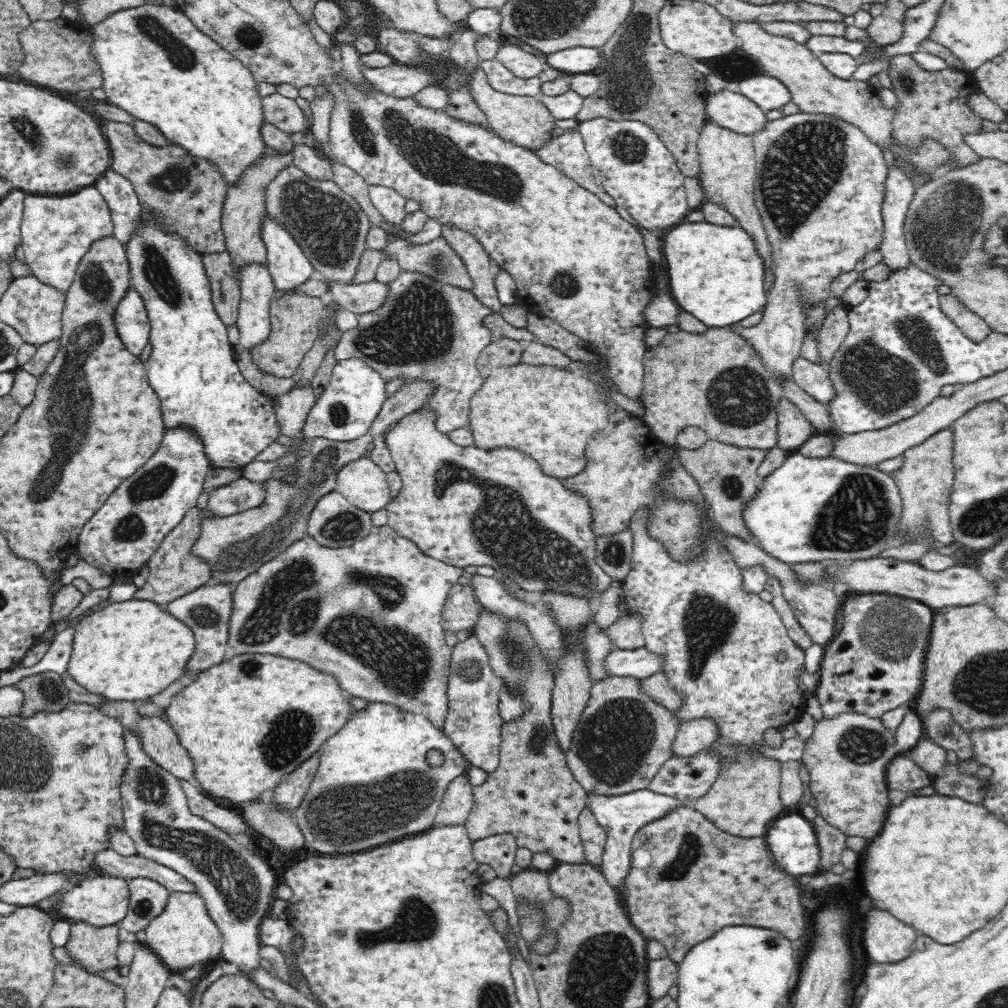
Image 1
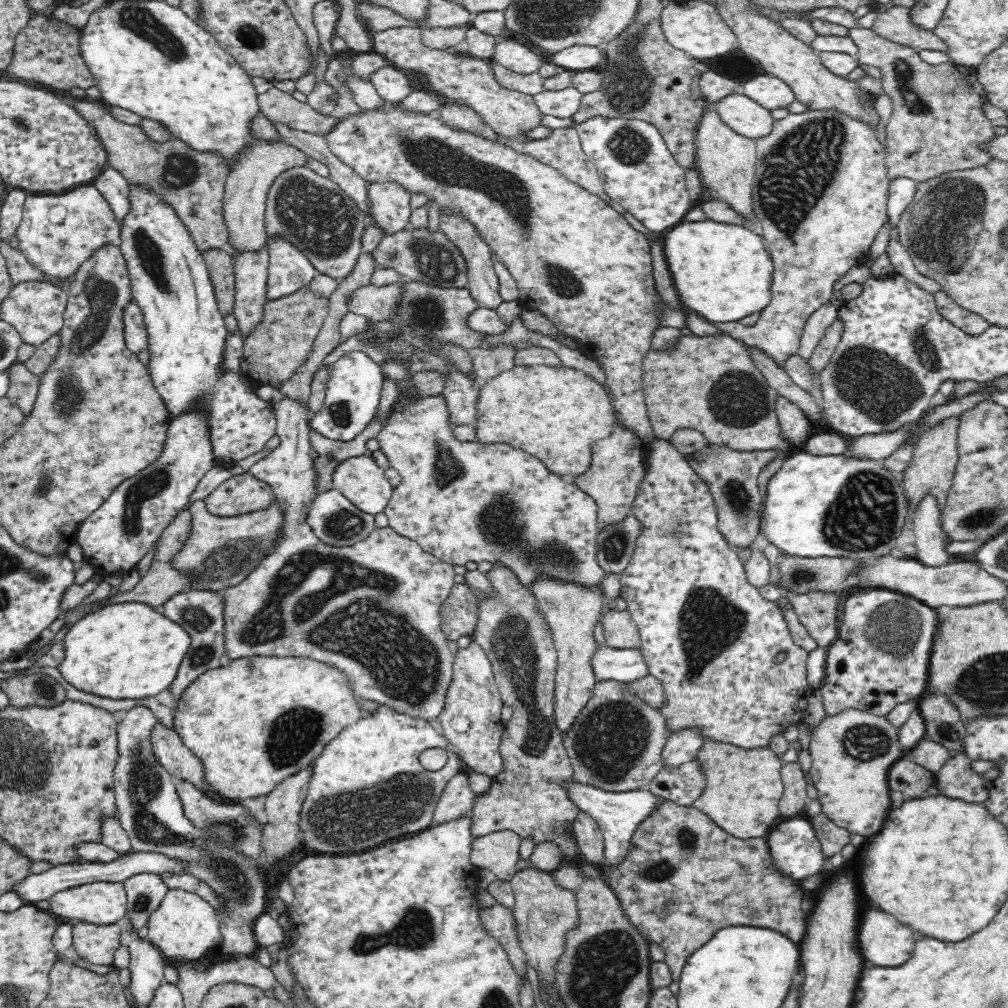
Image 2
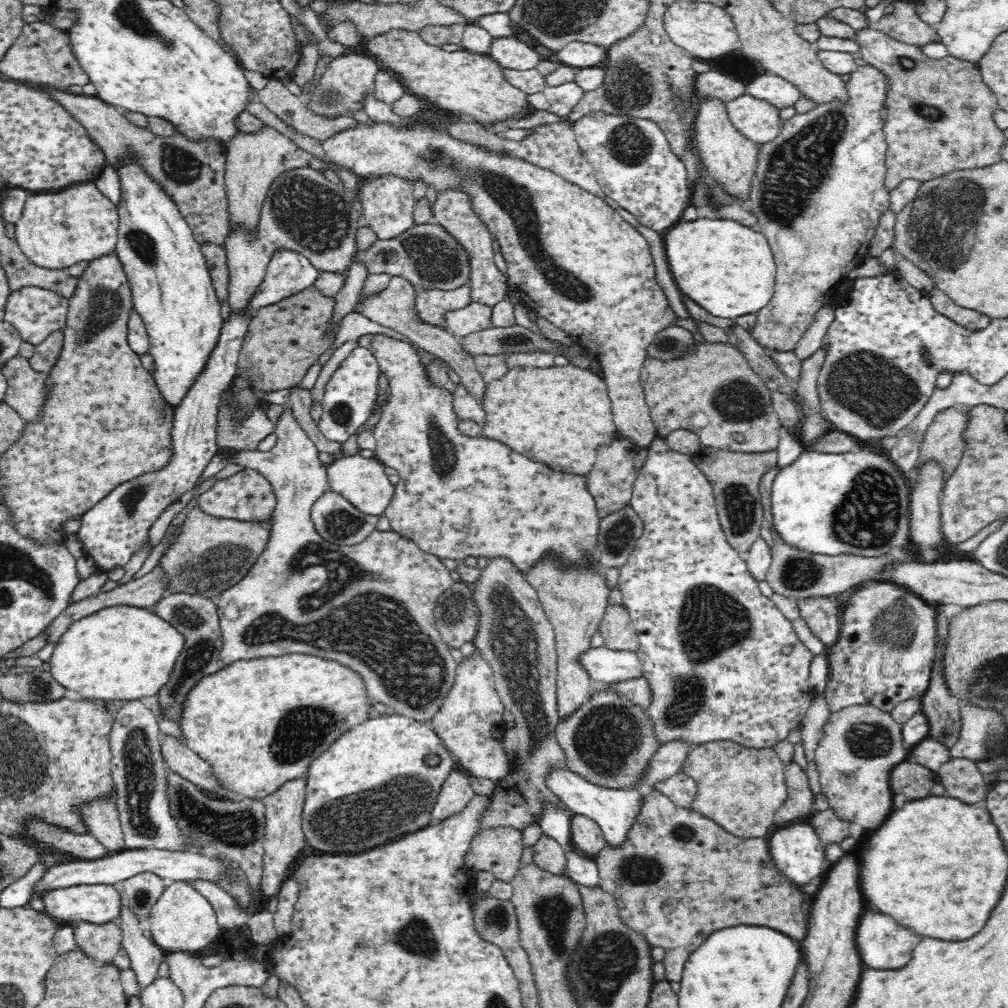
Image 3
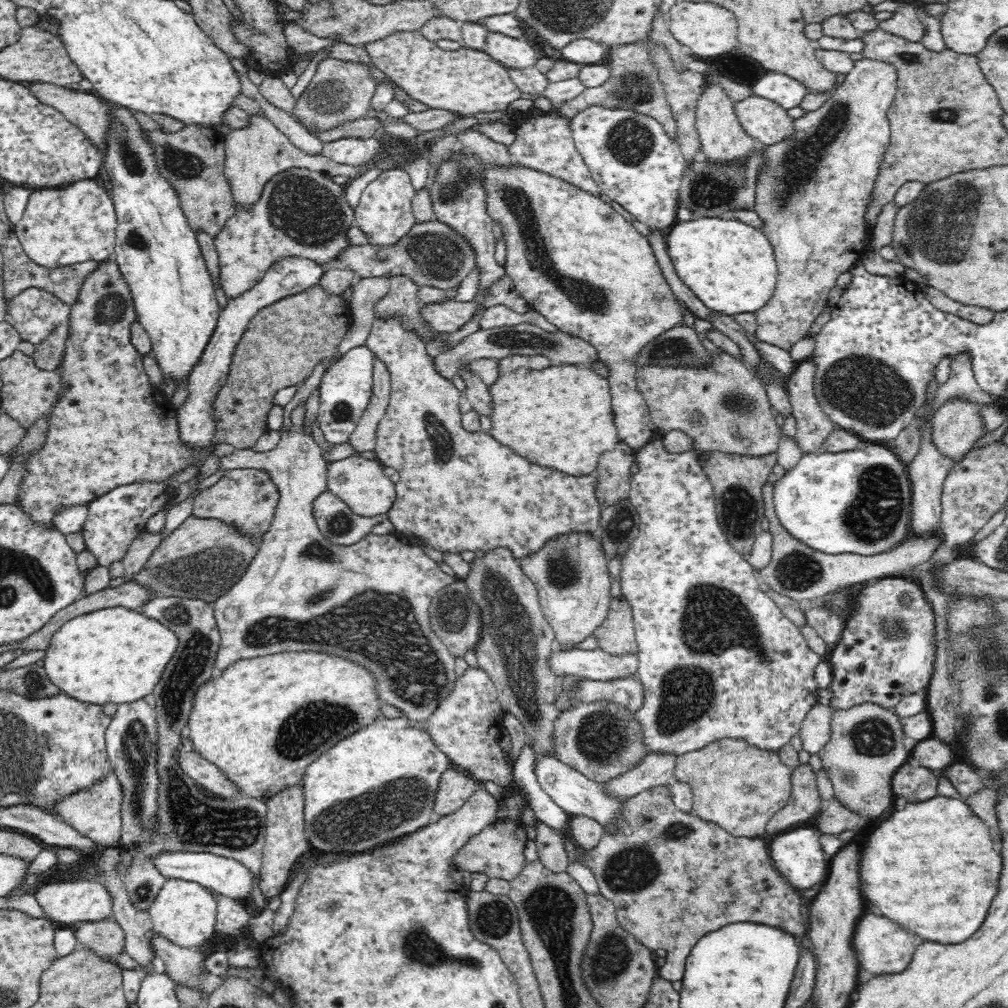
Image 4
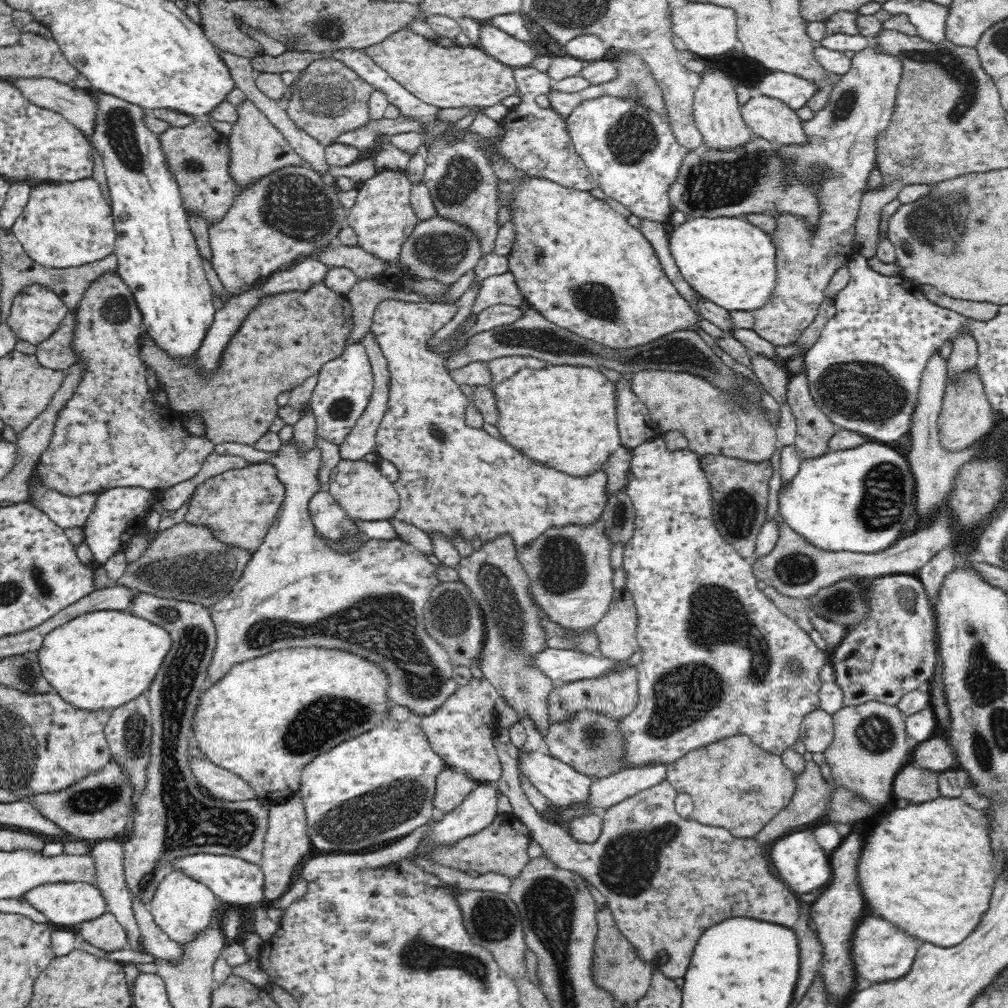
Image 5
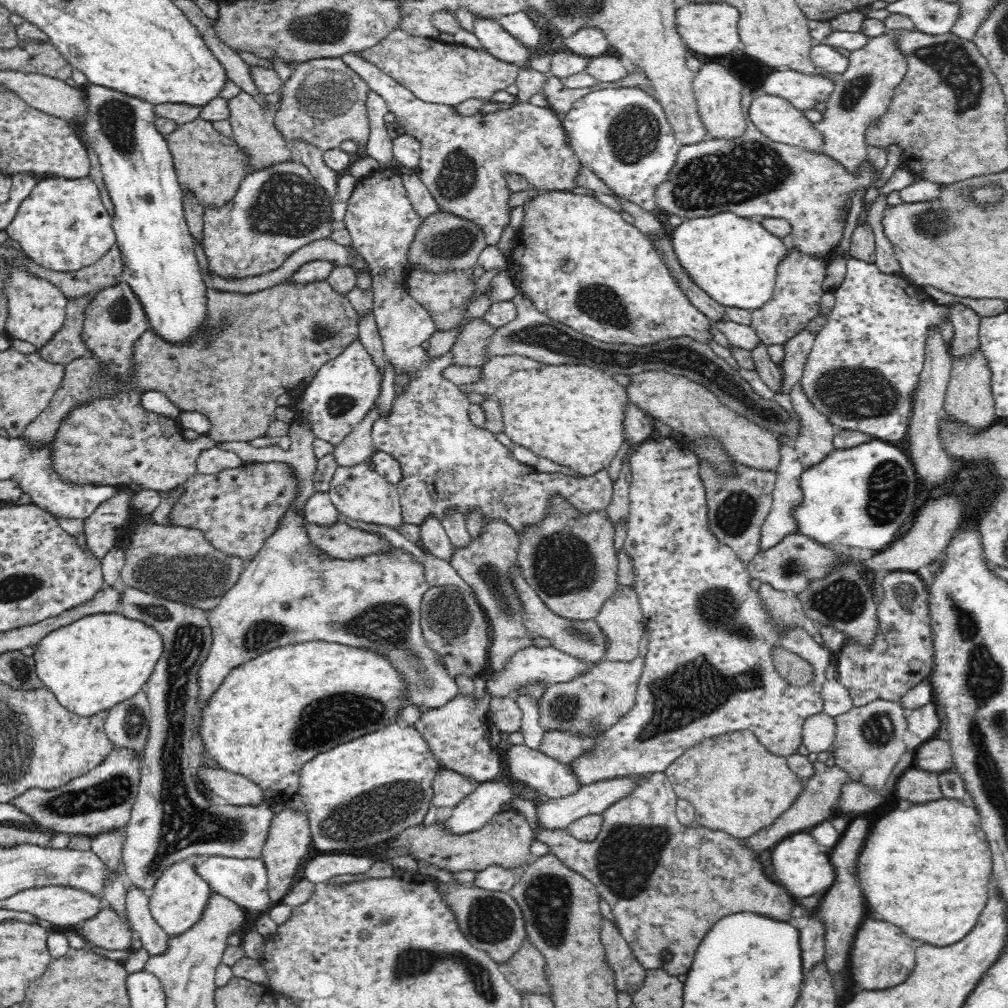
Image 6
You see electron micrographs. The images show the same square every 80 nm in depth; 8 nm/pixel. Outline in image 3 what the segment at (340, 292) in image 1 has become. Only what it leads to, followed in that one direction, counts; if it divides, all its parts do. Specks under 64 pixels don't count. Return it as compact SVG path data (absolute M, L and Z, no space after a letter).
M392 277L389 285L384 290L380 290L376 294L370 294L370 296L360 294L358 302L354 306L354 311L364 314L366 318L374 320L374 322L378 322L382 326L388 326L388 328L397 330L397 332L404 334L404 336L410 338L412 342L415 342L424 348L424 350L427 350L427 352L434 354L438 359L448 362L449 366L458 374L461 383L477 399L482 401L487 384L483 381L480 373L478 373L474 357L464 350L464 347L461 345L461 339L452 333L418 321L418 317L414 313L414 296L416 296L416 290L417 287L405 278Z

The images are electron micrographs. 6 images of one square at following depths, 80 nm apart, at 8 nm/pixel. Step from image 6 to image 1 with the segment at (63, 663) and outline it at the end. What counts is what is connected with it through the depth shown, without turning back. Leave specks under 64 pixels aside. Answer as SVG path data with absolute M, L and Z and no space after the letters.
M150 600L110 603L82 619L74 633L70 674L80 686L108 699L148 701L176 682L194 654L192 630Z

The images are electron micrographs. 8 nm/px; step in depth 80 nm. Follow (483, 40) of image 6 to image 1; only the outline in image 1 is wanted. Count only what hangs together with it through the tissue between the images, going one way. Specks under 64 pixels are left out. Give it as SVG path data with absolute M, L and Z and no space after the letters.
M500 44L495 59L523 79L538 77L546 67L544 58L525 52L517 45Z

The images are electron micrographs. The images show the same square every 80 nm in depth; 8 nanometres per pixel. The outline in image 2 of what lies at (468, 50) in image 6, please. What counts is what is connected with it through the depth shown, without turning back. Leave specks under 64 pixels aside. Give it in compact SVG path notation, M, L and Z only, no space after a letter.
M399 27L371 34L373 50L382 54L396 68L412 73L420 79L422 89L428 88L447 101L471 106L496 133L509 140L527 143L532 138L527 132L541 125L544 114L540 112L534 98L503 88L492 73L489 59L479 59L471 55L449 54L422 44L422 29Z

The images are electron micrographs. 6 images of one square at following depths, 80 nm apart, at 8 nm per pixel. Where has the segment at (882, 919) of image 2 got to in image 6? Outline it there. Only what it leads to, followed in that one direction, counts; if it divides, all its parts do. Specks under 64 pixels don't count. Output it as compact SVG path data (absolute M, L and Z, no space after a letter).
M872 916L864 919L851 949L849 957L850 970L855 984L864 990L884 990L896 984L905 982L914 971L916 952L922 942L908 938L898 930L898 926L892 926L890 922L874 920Z

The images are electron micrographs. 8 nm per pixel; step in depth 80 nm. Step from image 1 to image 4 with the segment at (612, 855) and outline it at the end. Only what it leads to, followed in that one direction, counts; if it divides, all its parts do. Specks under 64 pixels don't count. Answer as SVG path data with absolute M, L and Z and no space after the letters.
M540 757L535 759L534 770L540 786L552 800L563 808L570 816L584 815L600 823L605 831L615 835L617 833L617 822L621 821L623 815L623 806L628 798L618 798L607 794L604 785L594 782L581 772L572 769L564 764L557 757Z

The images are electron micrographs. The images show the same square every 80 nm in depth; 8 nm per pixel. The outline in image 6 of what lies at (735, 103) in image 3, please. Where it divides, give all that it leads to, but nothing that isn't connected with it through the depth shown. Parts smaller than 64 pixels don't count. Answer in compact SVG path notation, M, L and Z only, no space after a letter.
M764 94L750 103L745 114L749 122L774 142L802 146L808 151L822 148L820 131L812 127L803 111L784 98Z

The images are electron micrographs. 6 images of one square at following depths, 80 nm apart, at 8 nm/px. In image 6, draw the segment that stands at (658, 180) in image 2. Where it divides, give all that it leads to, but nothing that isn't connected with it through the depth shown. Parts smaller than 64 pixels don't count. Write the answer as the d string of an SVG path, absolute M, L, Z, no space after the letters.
M610 85L607 89L598 90L580 98L561 117L575 155L584 167L608 186L610 189L608 194L616 200L634 203L652 215L664 213L664 210L659 207L656 189L669 177L683 144L675 137L661 104L653 96L638 88Z

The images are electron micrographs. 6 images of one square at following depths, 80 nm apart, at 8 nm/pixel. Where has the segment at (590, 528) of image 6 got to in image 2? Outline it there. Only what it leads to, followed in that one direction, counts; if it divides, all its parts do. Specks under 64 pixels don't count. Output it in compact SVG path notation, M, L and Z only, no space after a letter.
M540 579L530 589L535 594L539 608L549 624L557 652L554 721L560 734L564 736L592 698L594 685L598 681L591 663L598 647L593 634L605 600L600 587L588 589L576 583L562 583L558 579Z

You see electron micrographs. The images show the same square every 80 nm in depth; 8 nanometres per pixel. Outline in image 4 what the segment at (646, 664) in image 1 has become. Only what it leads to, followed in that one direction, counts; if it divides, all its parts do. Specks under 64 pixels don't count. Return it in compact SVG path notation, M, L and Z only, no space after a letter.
M598 647L594 650L562 651L554 648L549 658L551 671L556 676L575 674L588 680L608 682L636 676L639 658L636 654L608 654Z

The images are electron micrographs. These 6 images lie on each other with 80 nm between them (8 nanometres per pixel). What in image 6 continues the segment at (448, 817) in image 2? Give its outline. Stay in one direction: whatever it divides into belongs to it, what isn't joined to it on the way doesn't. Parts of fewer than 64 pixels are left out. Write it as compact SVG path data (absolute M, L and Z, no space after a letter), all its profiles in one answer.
M442 768L434 777L433 798L436 808L454 808L476 787L477 783L454 770Z

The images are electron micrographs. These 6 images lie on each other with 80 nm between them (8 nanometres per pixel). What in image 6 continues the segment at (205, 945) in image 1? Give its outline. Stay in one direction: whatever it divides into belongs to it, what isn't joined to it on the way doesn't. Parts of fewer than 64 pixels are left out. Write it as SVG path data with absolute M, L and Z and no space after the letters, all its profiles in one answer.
M184 859L169 866L155 882L153 893L149 898L149 908L153 920L163 929L164 933L169 934L170 938L182 936L190 928L198 926L211 894L208 883L194 871L192 864L188 864Z

